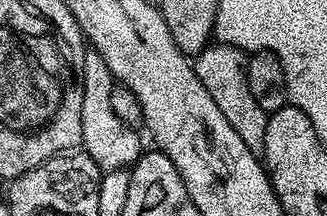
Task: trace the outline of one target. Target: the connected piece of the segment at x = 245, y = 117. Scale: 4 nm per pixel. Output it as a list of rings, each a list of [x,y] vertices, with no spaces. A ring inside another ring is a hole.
[[[217,42],[206,46],[196,55],[193,71],[199,76],[199,80],[203,80],[203,88],[207,88],[211,100],[219,107],[219,112],[223,112],[223,117],[231,123],[231,128],[235,128],[235,133],[243,139],[243,144],[247,144],[253,154],[261,156],[265,152],[269,115],[263,108],[259,108],[255,96],[251,96],[251,88],[247,84],[248,63],[249,54],[246,51]]]

